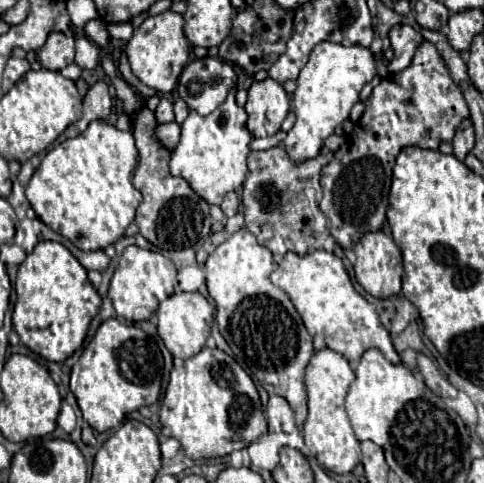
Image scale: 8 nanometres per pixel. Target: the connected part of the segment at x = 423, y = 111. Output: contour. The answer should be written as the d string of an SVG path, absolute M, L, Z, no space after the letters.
M422 41L404 71L382 79L380 85L374 87L354 131L334 153L332 161L322 167L320 185L324 197L320 209L330 219L330 233L342 249L352 249L364 233L378 231L386 221L392 167L400 149L404 145L438 149L442 141L452 141L456 127L466 117L468 105L464 103L460 87L452 81L436 47Z

